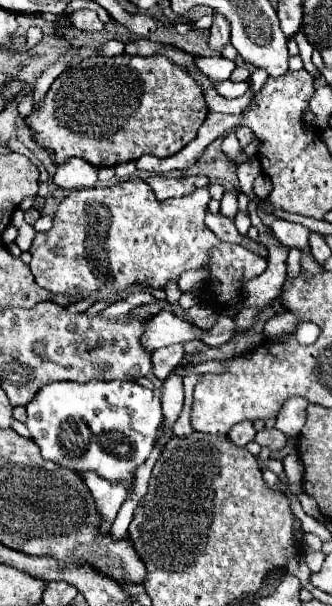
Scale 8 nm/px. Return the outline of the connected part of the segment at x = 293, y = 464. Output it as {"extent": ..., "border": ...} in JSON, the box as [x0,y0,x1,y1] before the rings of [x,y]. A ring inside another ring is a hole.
{"extent":[282,455,304,481],"border":[[[288,455],[282,463],[284,463],[284,471],[286,471],[286,475],[288,475],[288,481],[300,481],[300,479],[302,479],[304,467],[302,467],[300,457]]]}

